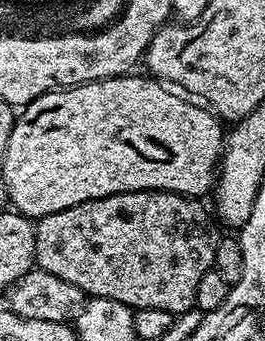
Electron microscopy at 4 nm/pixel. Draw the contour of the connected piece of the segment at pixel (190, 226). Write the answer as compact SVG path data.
M148 189L147 191L131 191L130 193L107 195L99 199L91 199L87 203L79 203L75 207L67 207L63 211L55 211L36 222L36 268L47 271L51 275L59 275L59 279L67 279L67 283L75 283L75 287L79 287L89 297L115 299L119 303L128 305L132 310L142 309L143 307L159 307L162 311L171 311L174 315L185 313L195 306L195 290L199 288L199 279L203 279L203 275L207 275L207 271L213 268L213 260L215 259L215 251L219 240L218 226L215 224L214 218L211 213L211 218L209 218L208 211L201 204L200 200L185 197L181 193L168 193L162 189Z

